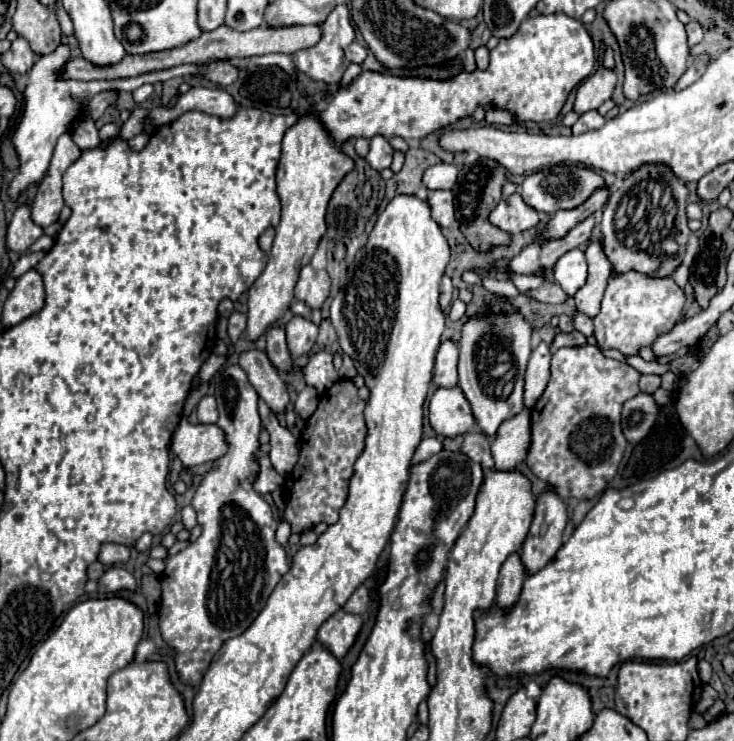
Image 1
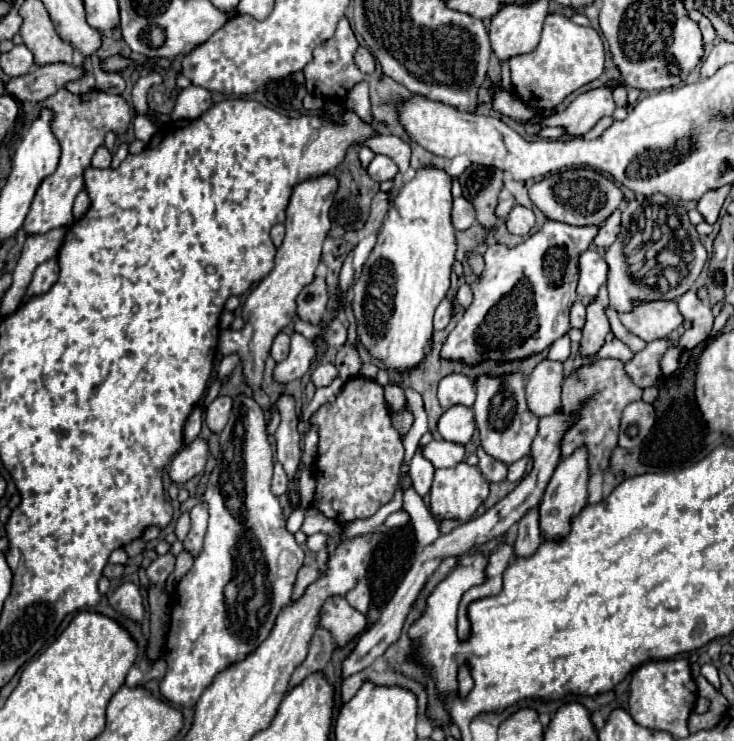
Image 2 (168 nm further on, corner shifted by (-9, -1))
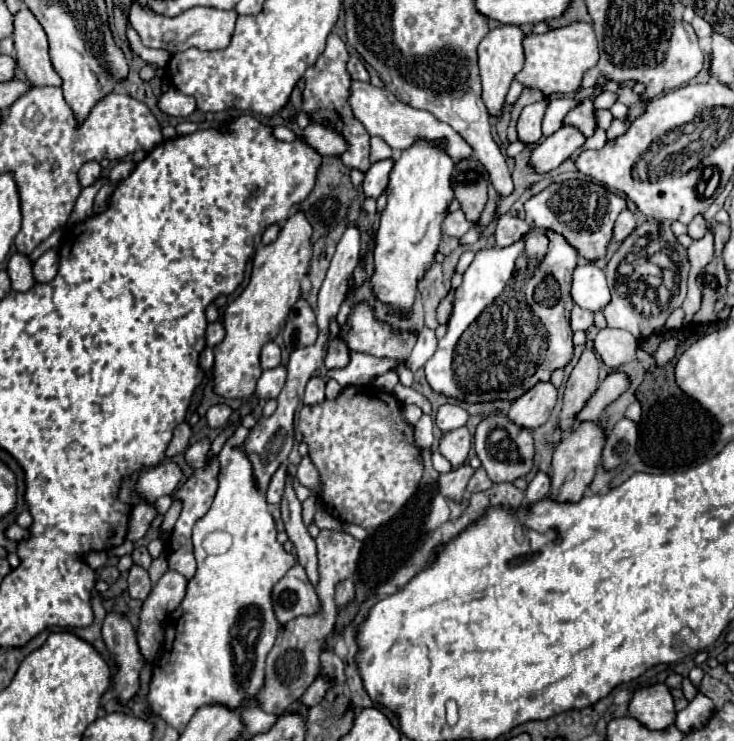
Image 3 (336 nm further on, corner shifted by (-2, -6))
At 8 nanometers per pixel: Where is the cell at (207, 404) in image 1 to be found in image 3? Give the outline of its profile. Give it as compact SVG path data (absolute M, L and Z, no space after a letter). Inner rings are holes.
M214 405L214 407L210 407L208 413L206 413L208 427L210 429L222 429L222 427L226 427L230 415L232 415L232 409L228 405Z

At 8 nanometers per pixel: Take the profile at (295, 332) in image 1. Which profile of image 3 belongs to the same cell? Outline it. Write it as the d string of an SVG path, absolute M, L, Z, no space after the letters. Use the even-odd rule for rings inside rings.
M280 365L276 369L268 369L258 379L256 395L260 399L276 399L278 393L282 391L284 383L286 383L286 365Z

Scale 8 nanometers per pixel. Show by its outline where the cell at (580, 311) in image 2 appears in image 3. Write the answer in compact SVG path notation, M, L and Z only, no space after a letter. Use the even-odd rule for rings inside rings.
M578 305L572 307L572 315L570 315L570 327L572 331L585 331L592 325L592 319L594 319L594 313L592 311L586 311Z

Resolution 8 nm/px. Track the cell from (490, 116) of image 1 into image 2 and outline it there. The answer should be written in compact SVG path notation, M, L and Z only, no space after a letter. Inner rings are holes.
M597 88L577 96L563 112L541 120L545 126L561 126L565 130L565 136L583 136L603 116L611 116L613 110L615 110L615 102L611 90Z

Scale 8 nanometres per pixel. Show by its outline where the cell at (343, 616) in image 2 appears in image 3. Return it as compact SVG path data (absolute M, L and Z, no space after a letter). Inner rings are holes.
M294 565L276 585L272 591L274 611L284 625L286 621L300 617L300 615L314 615L318 613L318 595L302 565Z

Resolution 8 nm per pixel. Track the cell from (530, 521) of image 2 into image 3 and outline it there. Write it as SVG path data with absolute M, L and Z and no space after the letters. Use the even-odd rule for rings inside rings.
M538 473L526 487L524 495L526 495L526 505L532 507L534 503L546 499L550 493L550 477L546 473Z

